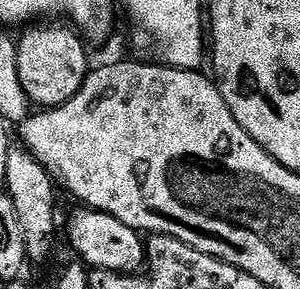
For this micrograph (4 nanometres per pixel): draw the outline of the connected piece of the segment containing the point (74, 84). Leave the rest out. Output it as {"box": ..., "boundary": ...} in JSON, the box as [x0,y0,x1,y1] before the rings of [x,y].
{"box":[17,24,89,108],"boundary":[[[35,24],[24,29],[20,34],[23,35],[18,35],[17,38],[17,76],[21,78],[21,88],[25,90],[25,96],[31,101],[32,107],[50,108],[73,100],[81,84],[85,84],[89,73],[86,50],[88,47],[84,39],[67,24]]]}

